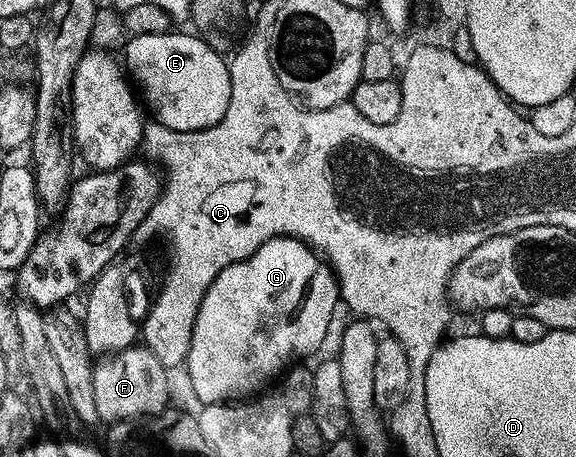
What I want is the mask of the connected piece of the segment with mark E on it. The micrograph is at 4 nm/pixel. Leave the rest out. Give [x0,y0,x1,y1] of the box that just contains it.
[125,29,231,131]

